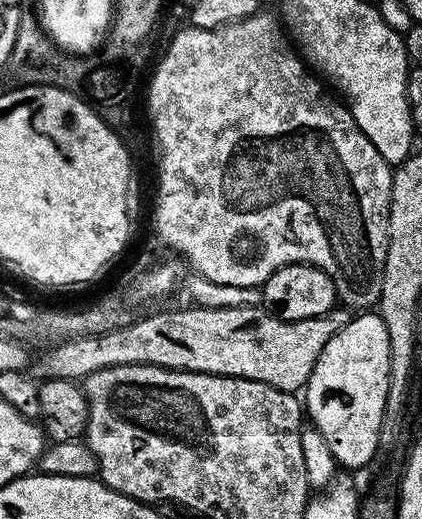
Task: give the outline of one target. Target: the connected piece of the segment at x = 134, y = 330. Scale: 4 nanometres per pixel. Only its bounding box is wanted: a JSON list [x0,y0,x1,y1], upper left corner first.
[29,305,351,393]

